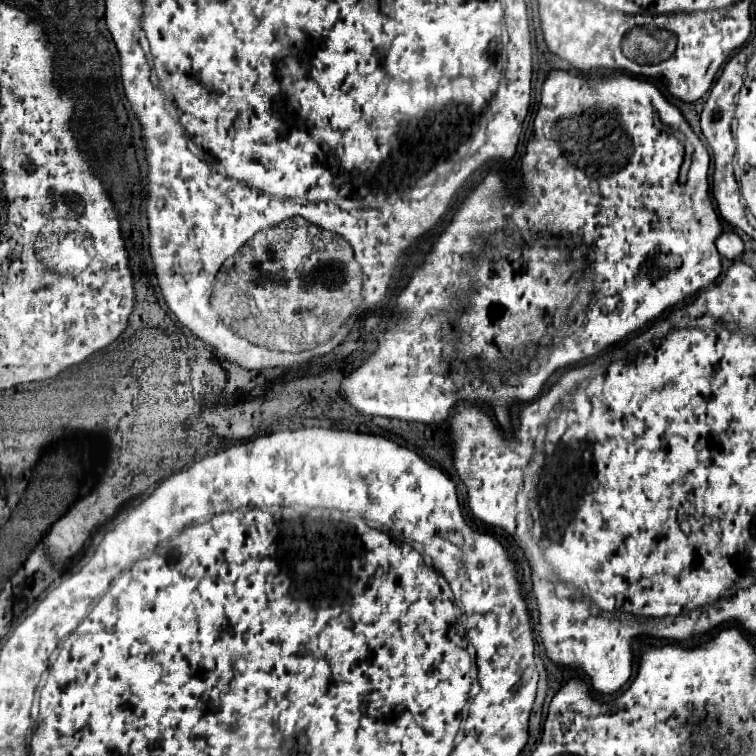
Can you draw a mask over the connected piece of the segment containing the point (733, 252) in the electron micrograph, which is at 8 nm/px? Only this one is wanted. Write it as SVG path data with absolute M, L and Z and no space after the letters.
M724 232L724 234L720 234L718 240L716 240L716 248L718 248L720 256L730 258L730 260L736 260L736 258L740 258L740 254L742 254L742 250L744 250L744 244L742 244L742 240L740 240L738 234L734 234L734 232Z

